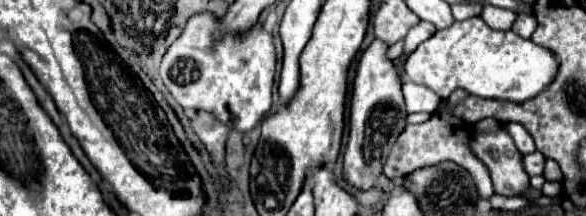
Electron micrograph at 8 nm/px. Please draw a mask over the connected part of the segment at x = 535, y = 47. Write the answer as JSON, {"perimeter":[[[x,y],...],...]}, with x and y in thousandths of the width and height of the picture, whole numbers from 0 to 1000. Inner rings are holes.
{"perimeter":[[[817,74],[773,102],[766,130],[742,148],[691,287],[691,361],[708,389],[725,389],[749,454],[763,454],[776,407],[790,407],[821,454],[896,472],[923,435],[947,352],[951,278],[940,231],[872,139],[841,139]]]}

